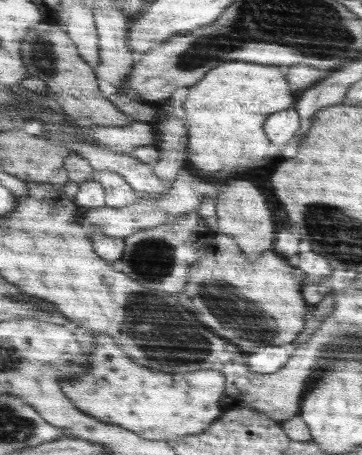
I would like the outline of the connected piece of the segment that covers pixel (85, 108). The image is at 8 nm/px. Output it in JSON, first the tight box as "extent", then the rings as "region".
{"extent":[20,21,133,127],"region":[[[45,21],[32,25],[25,38],[25,49],[20,52],[25,53],[28,75],[44,81],[65,114],[81,126],[123,127],[133,121],[131,116],[116,109],[111,100],[102,96],[92,66],[80,56],[76,43],[60,25]]]}

